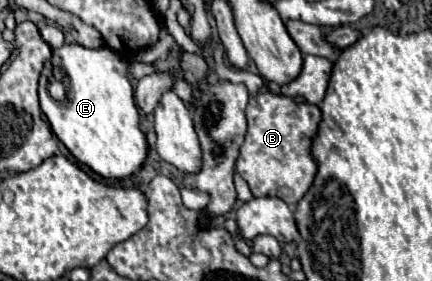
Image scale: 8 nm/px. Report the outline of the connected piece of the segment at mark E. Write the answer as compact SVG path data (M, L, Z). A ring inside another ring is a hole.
M73 42L53 48L53 56L39 76L39 102L51 130L79 162L87 164L103 178L131 176L141 168L147 154L147 140L139 130L139 112L127 68L129 62L109 46L93 50ZM53 80L63 82L63 100L55 100L49 94L49 84Z

